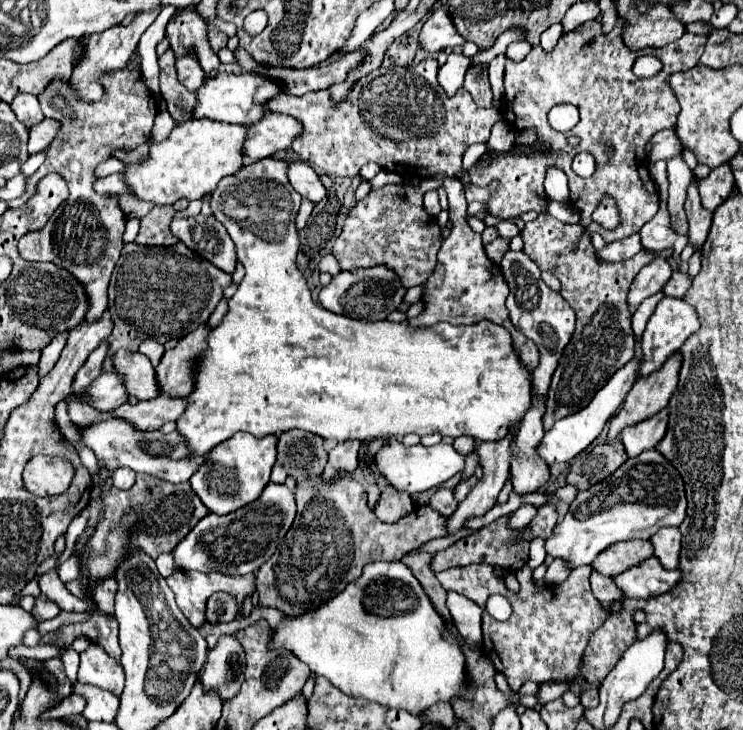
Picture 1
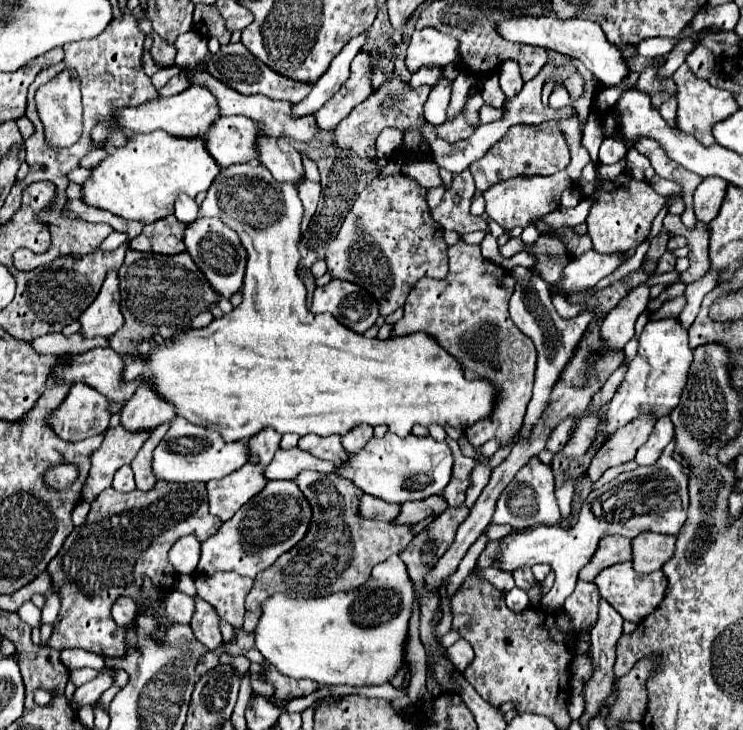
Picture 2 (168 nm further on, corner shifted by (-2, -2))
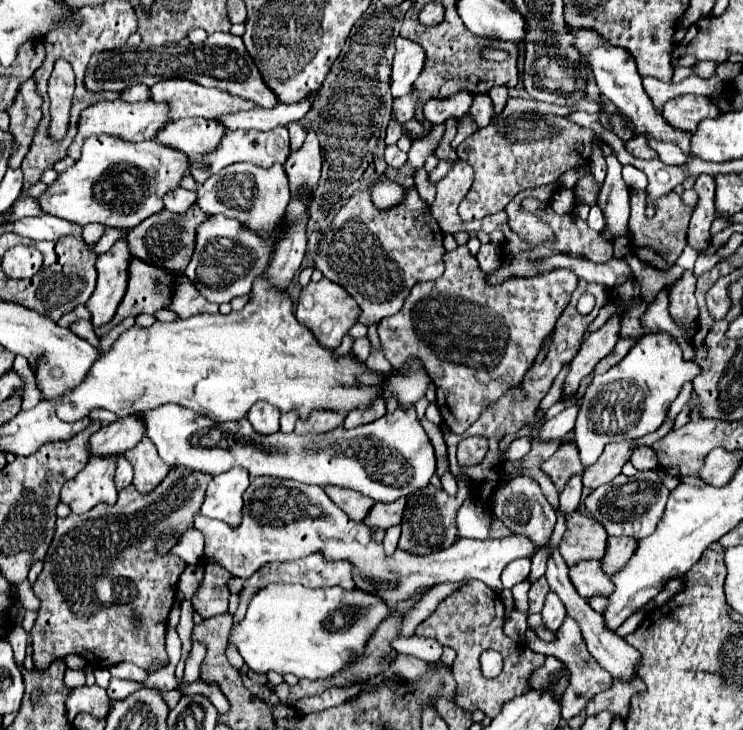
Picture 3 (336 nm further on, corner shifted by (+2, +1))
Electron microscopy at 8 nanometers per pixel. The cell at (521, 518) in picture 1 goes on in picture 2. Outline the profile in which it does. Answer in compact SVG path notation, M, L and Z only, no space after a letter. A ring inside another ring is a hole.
M489 522L489 524L487 524L487 528L483 530L483 532L485 532L485 536L487 536L487 540L501 540L503 536L507 536L507 534L509 534L511 531L511 526L493 524L493 522Z

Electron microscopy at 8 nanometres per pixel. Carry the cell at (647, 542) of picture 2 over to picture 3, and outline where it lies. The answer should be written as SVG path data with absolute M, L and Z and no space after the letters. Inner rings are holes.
M609 537L607 553L601 561L605 573L613 575L613 573L617 573L617 569L623 569L635 551L637 551L637 539L633 539L633 537Z

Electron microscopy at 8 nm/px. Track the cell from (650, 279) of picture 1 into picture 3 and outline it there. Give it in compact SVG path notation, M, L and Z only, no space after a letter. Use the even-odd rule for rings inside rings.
M615 313L611 319L607 319L603 327L599 327L587 337L587 341L581 345L581 349L573 357L571 371L563 383L563 391L567 395L577 393L581 379L589 375L593 367L613 351L615 343L621 339L619 329L621 329L621 313Z

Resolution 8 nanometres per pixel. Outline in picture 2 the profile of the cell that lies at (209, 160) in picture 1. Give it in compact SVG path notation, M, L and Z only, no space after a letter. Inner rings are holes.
M165 132L135 134L125 146L115 148L91 168L89 178L81 184L81 194L87 206L109 210L125 220L151 224L173 214L173 202L179 194L195 198L199 192L207 192L217 174L217 162L201 148L201 140L197 138L175 138L165 136Z

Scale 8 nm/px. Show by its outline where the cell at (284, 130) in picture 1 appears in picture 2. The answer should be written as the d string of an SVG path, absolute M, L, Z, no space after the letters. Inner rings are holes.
M243 116L217 118L211 128L201 136L205 150L217 164L231 166L253 160L253 140L257 138L257 124Z

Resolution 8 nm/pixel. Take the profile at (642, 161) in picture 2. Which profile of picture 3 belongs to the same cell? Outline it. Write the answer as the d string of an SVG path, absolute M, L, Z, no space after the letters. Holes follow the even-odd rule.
M623 165L623 181L633 191L645 191L647 187L647 175L633 165Z

